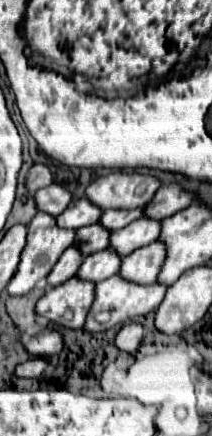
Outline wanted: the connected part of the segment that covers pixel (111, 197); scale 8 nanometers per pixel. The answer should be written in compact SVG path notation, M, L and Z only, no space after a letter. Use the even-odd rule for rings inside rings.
M109 172L87 186L87 198L99 208L137 208L145 206L161 182L155 176L139 172Z

